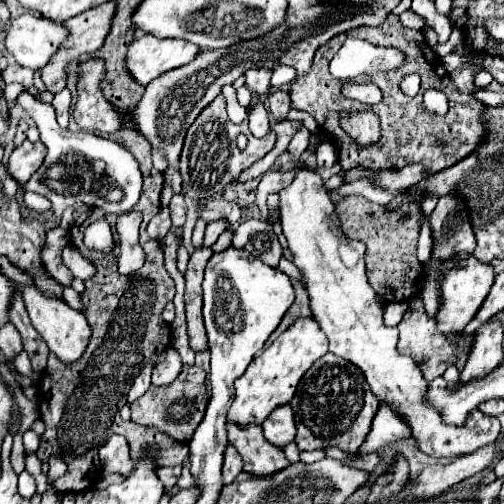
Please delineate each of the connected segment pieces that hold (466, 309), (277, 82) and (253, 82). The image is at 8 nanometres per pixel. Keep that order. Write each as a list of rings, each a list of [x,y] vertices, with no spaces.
[[[474,255],[456,261],[456,265],[446,273],[442,281],[442,307],[440,313],[436,315],[440,331],[442,333],[462,333],[464,325],[474,317],[476,309],[480,307],[480,301],[488,295],[488,289],[492,287],[494,281],[494,267],[490,263],[482,263]]]
[[[277,65],[273,69],[271,77],[271,86],[279,88],[282,85],[290,83],[296,78],[296,71],[294,68],[287,65]]]
[[[248,69],[244,73],[244,77],[246,77],[246,85],[250,87],[250,91],[258,93],[258,95],[268,93],[268,89],[270,89],[270,73],[272,73],[270,69]]]

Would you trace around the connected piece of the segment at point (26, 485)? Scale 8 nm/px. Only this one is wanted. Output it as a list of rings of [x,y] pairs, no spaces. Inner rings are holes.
[[[22,471],[20,473],[20,479],[18,479],[18,489],[22,493],[22,497],[32,497],[34,491],[36,491],[36,481],[34,481],[34,475],[30,475],[28,471]]]

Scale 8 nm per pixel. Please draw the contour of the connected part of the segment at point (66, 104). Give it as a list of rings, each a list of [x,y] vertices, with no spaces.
[[[62,89],[60,93],[54,95],[52,105],[56,107],[56,117],[58,117],[58,125],[62,129],[68,129],[68,121],[70,121],[70,103],[72,103],[72,95],[68,89]]]

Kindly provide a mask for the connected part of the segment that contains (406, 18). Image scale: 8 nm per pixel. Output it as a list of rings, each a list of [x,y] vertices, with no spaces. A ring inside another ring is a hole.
[[[411,9],[404,11],[400,16],[400,21],[404,27],[420,30],[424,27],[425,21],[423,18],[415,14]]]

